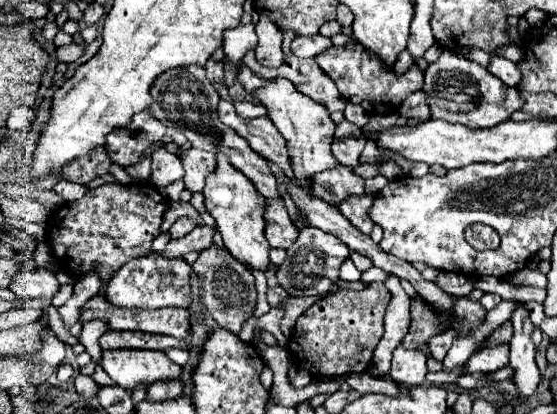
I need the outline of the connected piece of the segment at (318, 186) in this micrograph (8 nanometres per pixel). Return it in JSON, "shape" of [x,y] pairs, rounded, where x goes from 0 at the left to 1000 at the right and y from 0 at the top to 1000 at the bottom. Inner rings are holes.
{"shape":[[[605,399],[562,428],[562,471],[609,500],[630,471],[655,471],[655,432],[637,423],[627,403]]]}

